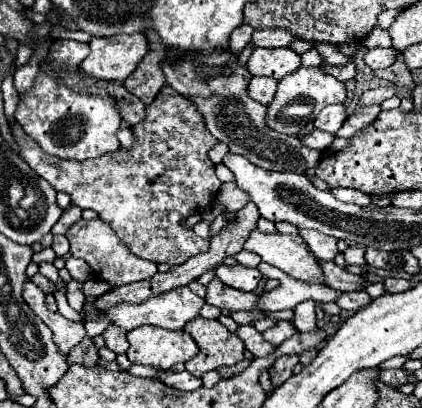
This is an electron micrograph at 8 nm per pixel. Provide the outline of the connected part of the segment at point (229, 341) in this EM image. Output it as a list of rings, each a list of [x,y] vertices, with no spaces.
[[[198,316],[188,322],[184,330],[196,340],[200,348],[196,358],[186,362],[186,370],[190,374],[200,378],[208,370],[234,366],[244,360],[244,342],[236,334],[228,332],[218,320],[206,320]]]

